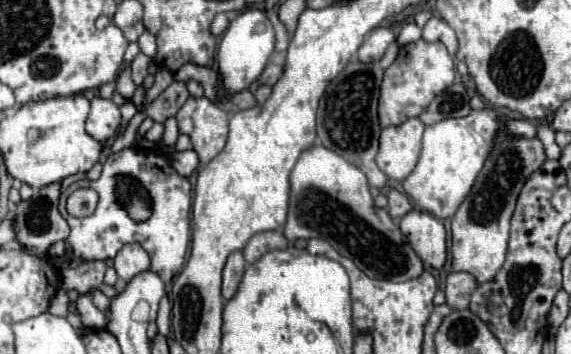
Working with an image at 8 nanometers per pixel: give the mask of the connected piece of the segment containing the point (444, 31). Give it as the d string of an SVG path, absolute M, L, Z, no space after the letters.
M431 16L429 22L423 26L423 40L427 40L427 42L443 42L451 56L455 56L455 52L457 52L455 32L439 16Z

